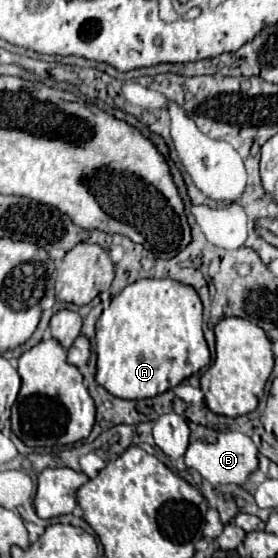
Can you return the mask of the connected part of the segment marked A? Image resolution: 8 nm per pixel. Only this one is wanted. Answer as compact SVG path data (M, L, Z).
M148 278L128 284L120 294L112 298L110 306L100 314L96 322L96 354L96 380L116 398L152 398L178 386L184 378L200 372L210 362L210 350L202 332L202 302L198 292L192 286L172 278Z

